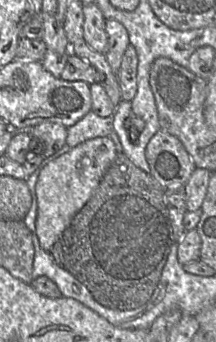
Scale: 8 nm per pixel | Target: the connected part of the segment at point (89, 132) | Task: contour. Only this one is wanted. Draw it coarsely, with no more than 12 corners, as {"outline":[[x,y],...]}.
{"outline":[[88,112],[67,128],[70,148],[98,137],[108,137],[113,117]]}

